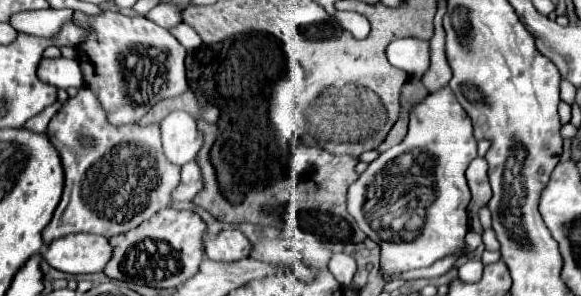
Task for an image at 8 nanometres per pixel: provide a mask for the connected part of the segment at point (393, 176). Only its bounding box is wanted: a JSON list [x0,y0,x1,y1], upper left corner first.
[347,85,477,273]

